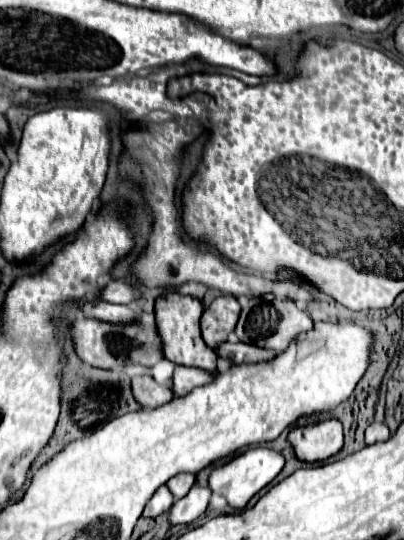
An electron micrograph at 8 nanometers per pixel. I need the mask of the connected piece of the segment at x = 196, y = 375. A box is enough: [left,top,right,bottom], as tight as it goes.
[173,367,215,395]

